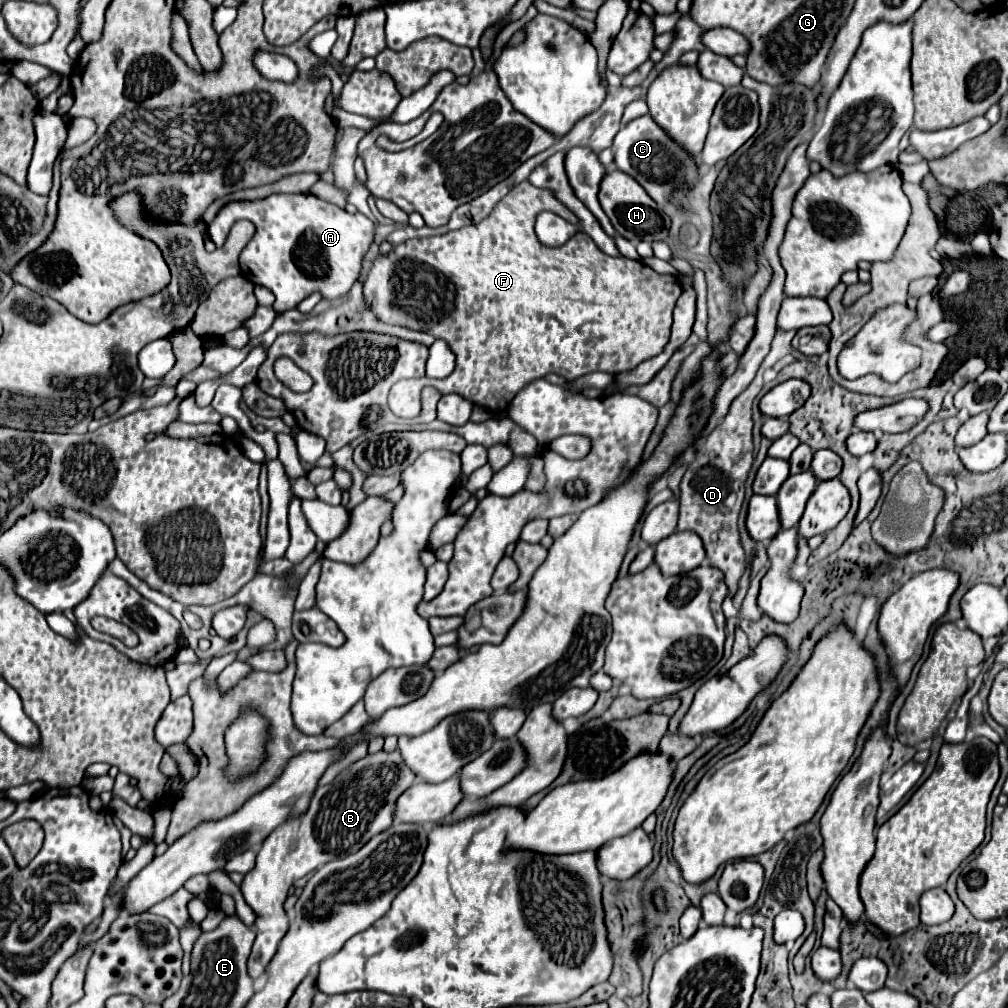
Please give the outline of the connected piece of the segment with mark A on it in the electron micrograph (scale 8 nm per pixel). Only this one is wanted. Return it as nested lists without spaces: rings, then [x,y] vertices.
[[[274,193],[270,197],[256,199],[256,201],[230,201],[230,203],[226,203],[218,211],[214,221],[208,225],[208,235],[216,247],[220,247],[226,241],[230,227],[240,219],[248,219],[256,225],[256,233],[254,233],[252,241],[240,253],[242,275],[248,281],[252,281],[254,285],[268,287],[276,295],[274,309],[278,313],[294,309],[302,299],[306,299],[314,291],[320,291],[324,299],[336,299],[336,297],[348,293],[348,289],[358,281],[360,261],[374,239],[374,223],[368,217],[364,217],[362,213],[350,215],[344,209],[340,209],[332,203],[326,203],[310,193],[308,195],[304,195],[304,193],[300,193],[300,195]]]

